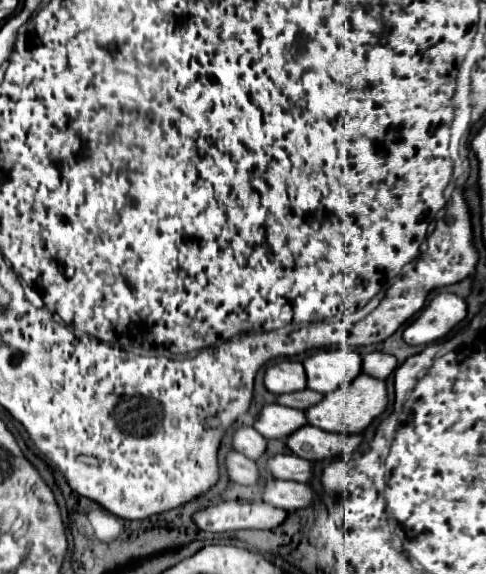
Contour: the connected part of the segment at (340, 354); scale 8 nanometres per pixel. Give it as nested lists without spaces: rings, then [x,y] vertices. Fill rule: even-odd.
[[[351,348],[317,350],[303,360],[307,388],[327,394],[339,384],[351,382],[361,372],[361,356]]]

